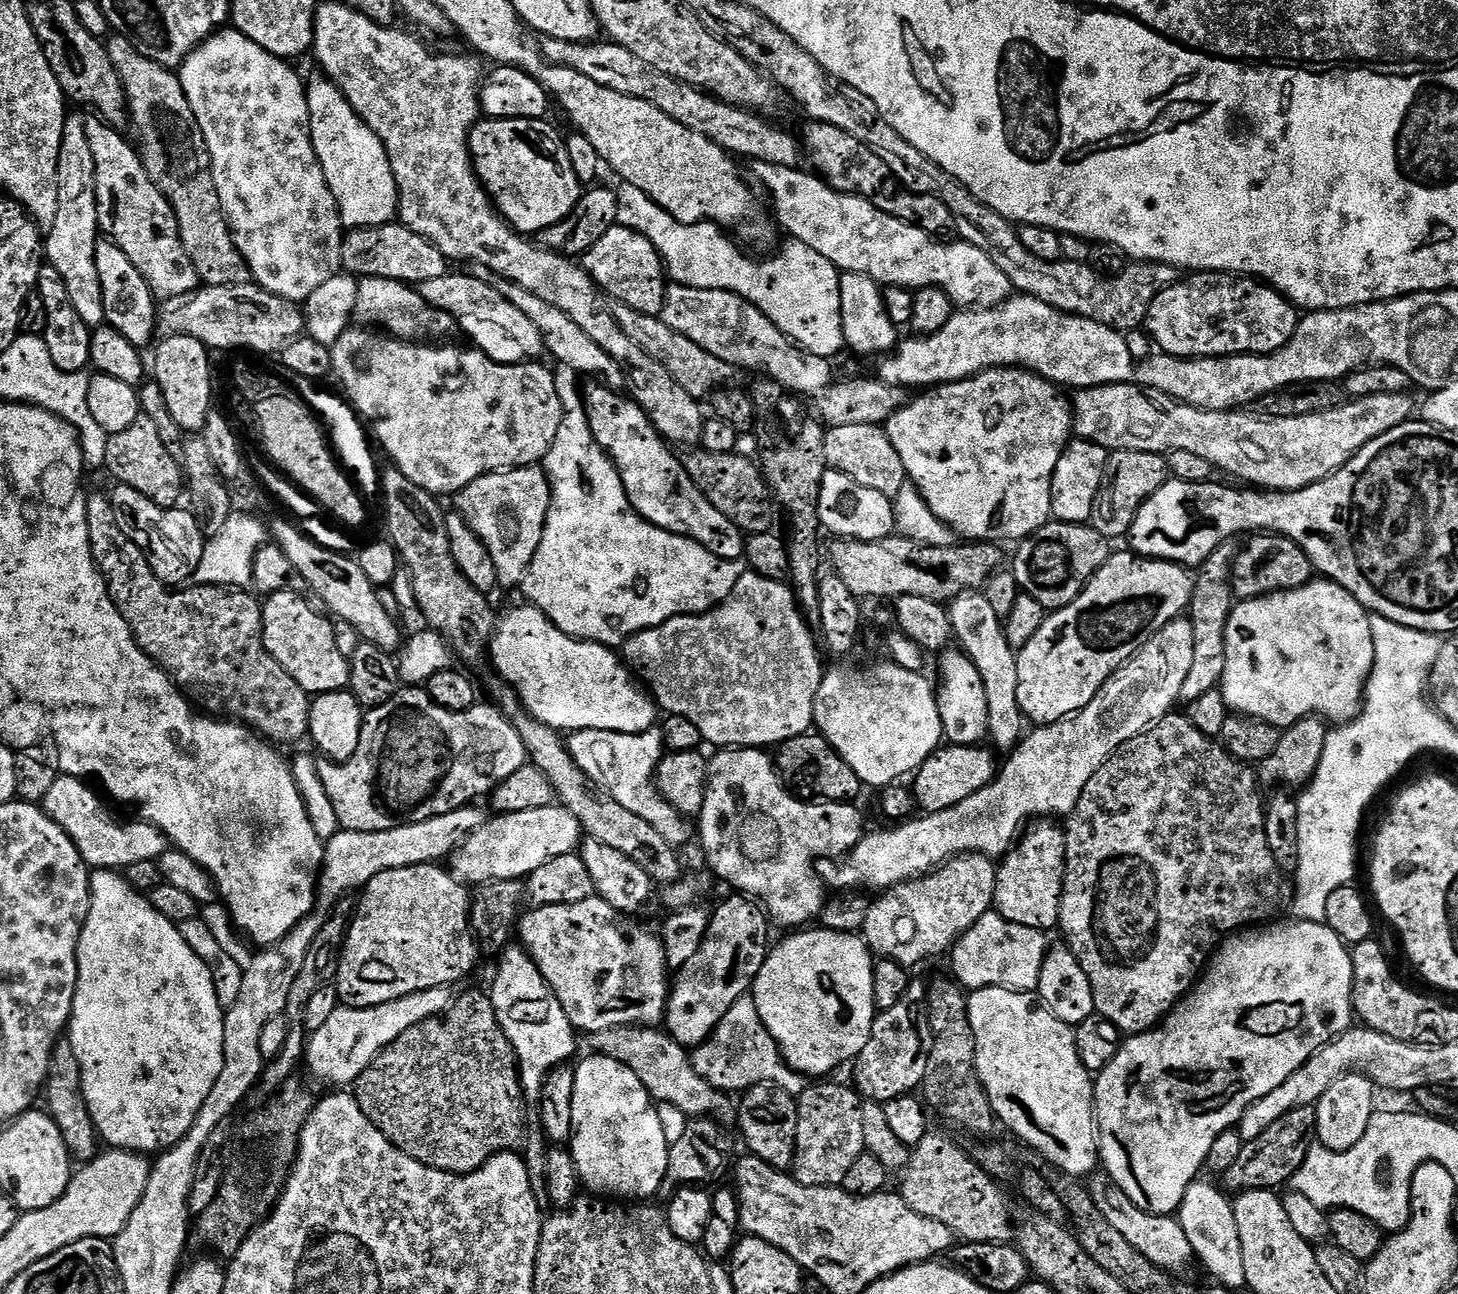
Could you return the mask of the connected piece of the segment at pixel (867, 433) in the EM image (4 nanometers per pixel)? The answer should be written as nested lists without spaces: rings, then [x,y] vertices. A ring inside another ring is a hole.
[[[879,424],[828,428],[824,434],[824,462],[831,471],[850,474],[854,482],[890,497],[896,496],[898,490],[909,483],[906,466],[902,466],[894,442],[890,442],[887,431]]]

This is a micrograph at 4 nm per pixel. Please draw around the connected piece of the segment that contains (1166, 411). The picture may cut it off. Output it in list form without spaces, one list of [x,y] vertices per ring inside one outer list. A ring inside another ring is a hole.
[[[1103,384],[1082,388],[1071,397],[1070,403],[1075,435],[1081,440],[1089,440],[1107,448],[1109,453],[1142,450],[1167,454],[1174,450],[1187,450],[1197,458],[1206,458],[1213,469],[1220,471],[1221,468],[1222,471],[1245,480],[1240,482],[1253,489],[1301,492],[1311,484],[1317,484],[1327,476],[1334,475],[1342,466],[1346,466],[1346,462],[1350,462],[1350,458],[1354,458],[1354,454],[1358,454],[1358,450],[1362,450],[1362,446],[1386,434],[1386,430],[1394,430],[1394,426],[1402,426],[1413,419],[1414,404],[1412,408],[1410,397],[1408,392],[1374,394],[1370,398],[1349,399],[1342,407],[1326,410],[1322,414],[1306,414],[1298,418],[1274,418],[1263,414],[1251,416],[1248,410],[1211,412],[1183,404],[1173,396],[1167,396],[1153,388],[1144,388],[1141,384]]]

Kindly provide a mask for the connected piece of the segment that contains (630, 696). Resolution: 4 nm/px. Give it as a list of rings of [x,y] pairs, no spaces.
[[[523,607],[512,608],[505,616],[499,617],[490,641],[490,660],[492,656],[495,675],[516,691],[524,711],[538,722],[564,734],[582,730],[610,730],[618,734],[630,734],[657,727],[656,701],[641,687],[637,677],[613,649],[607,644],[596,644],[593,640],[576,640],[567,636],[558,630],[558,626],[554,626],[554,622],[550,622],[546,614],[542,614],[542,610]]]

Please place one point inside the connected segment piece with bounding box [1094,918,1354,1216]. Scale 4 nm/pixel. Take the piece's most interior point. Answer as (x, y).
(1270, 996)

